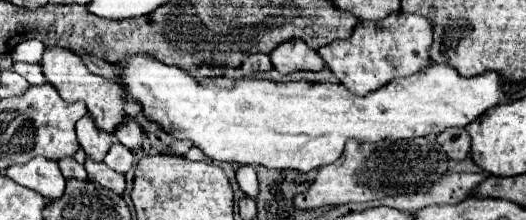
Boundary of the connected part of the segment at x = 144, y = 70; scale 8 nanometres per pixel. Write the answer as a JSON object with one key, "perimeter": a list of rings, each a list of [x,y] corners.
{"perimeter":[[[131,54],[131,56],[125,56],[121,62],[113,64],[115,68],[123,70],[121,72],[121,80],[123,80],[123,88],[125,88],[125,94],[133,100],[137,100],[141,106],[143,106],[143,114],[147,120],[155,122],[157,126],[161,126],[169,136],[177,138],[177,140],[189,140],[193,146],[197,146],[207,158],[211,160],[217,160],[217,162],[235,162],[235,164],[249,164],[249,166],[265,166],[265,168],[293,168],[293,170],[299,170],[299,172],[309,172],[313,168],[321,168],[325,164],[331,164],[335,162],[341,152],[343,152],[343,146],[347,140],[355,138],[359,142],[379,142],[379,140],[409,140],[409,138],[417,138],[417,136],[427,136],[427,134],[441,134],[445,128],[451,128],[451,126],[467,126],[469,122],[473,122],[475,118],[479,118],[479,114],[485,114],[487,110],[495,108],[501,104],[503,96],[505,96],[505,78],[503,74],[499,72],[483,72],[483,74],[477,74],[477,76],[471,76],[471,78],[463,78],[453,66],[447,66],[447,64],[429,64],[427,68],[411,74],[411,76],[405,76],[405,78],[395,78],[391,80],[389,84],[365,94],[365,96],[357,96],[357,94],[351,94],[351,90],[347,90],[345,86],[341,84],[333,84],[333,82],[307,82],[307,80],[297,80],[297,82],[271,82],[271,80],[261,80],[261,78],[227,78],[227,76],[217,76],[217,78],[203,78],[203,80],[197,80],[193,78],[187,70],[181,70],[181,68],[175,68],[175,66],[167,66],[163,62],[159,62],[157,58],[151,58],[147,54]]]}

